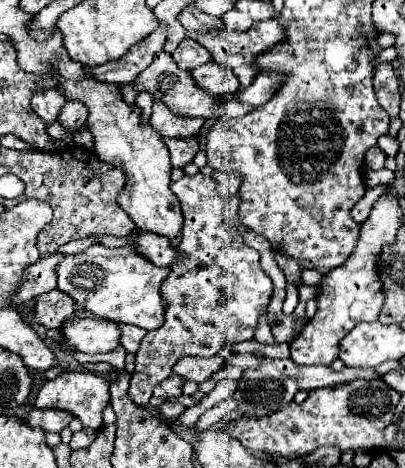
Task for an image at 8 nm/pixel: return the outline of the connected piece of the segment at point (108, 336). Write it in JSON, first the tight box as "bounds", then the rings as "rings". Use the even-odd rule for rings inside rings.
{"bounds":[62,319,120,353],"rings":[[[72,319],[62,325],[64,335],[72,347],[82,353],[110,353],[120,347],[120,323],[94,319]]]}

